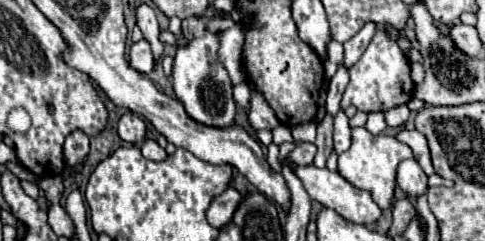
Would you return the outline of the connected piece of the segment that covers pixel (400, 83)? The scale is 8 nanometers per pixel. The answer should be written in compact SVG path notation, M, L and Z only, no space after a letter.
M380 29L374 39L370 41L368 49L360 57L360 61L350 69L350 83L342 97L342 109L348 105L356 105L358 111L388 111L396 105L408 103L412 99L412 81L410 81L410 67L408 59L402 55L396 41Z

